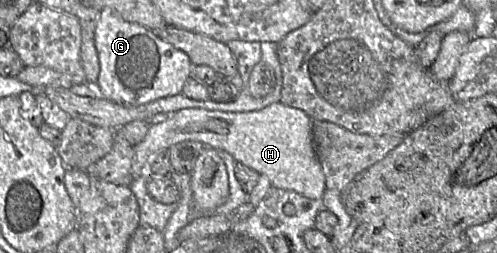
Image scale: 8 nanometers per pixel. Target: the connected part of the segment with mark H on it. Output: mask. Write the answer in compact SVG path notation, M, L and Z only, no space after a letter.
M282 103L271 104L261 110L251 112L224 112L200 108L181 109L157 124L153 124L144 139L134 146L132 175L134 179L147 174L153 156L163 149L182 141L199 141L205 146L224 150L231 154L236 162L242 163L260 175L265 175L272 187L292 190L309 199L321 199L326 191L325 175L315 153L312 137L313 119L304 111Z

